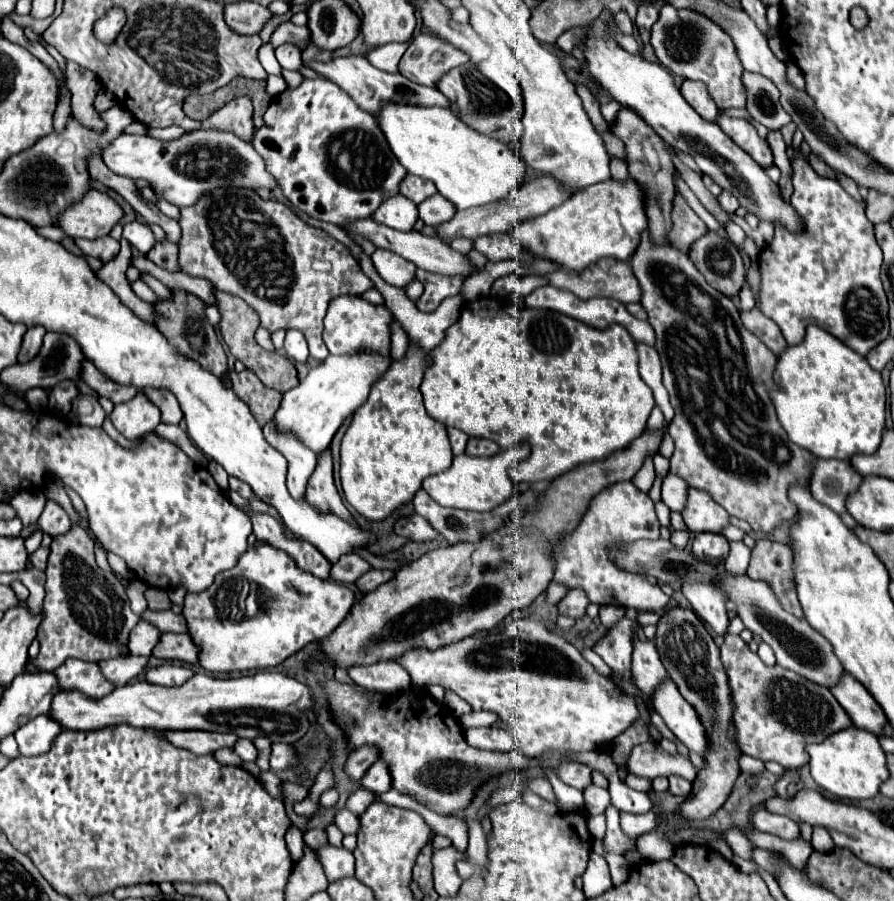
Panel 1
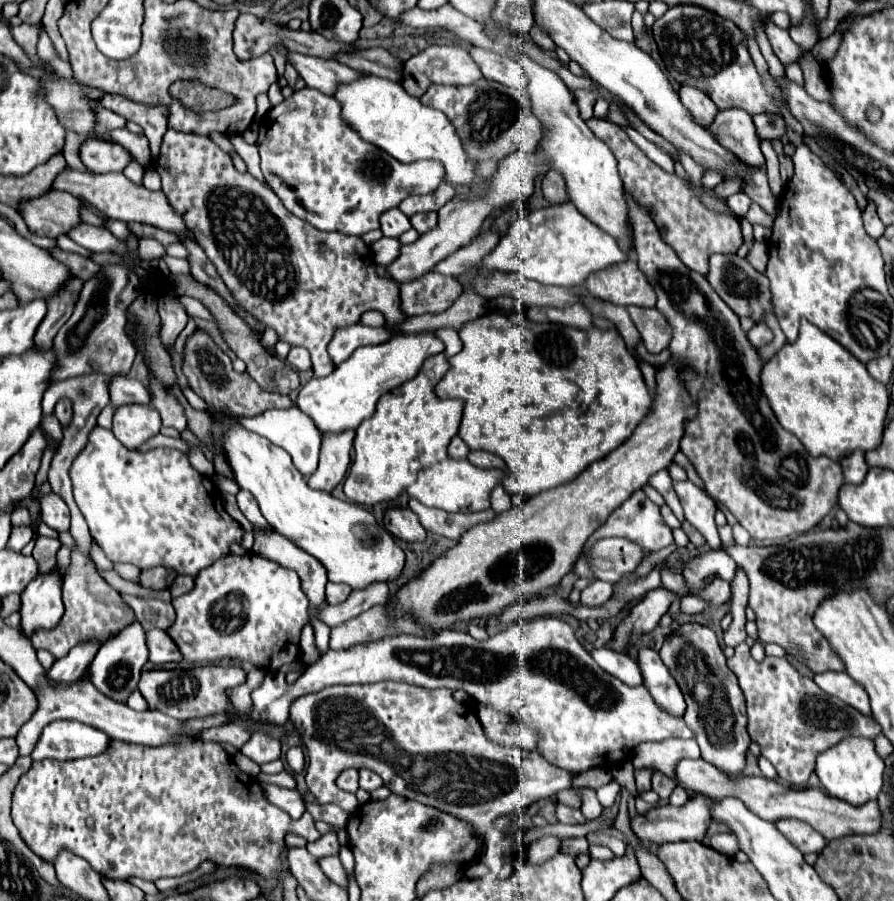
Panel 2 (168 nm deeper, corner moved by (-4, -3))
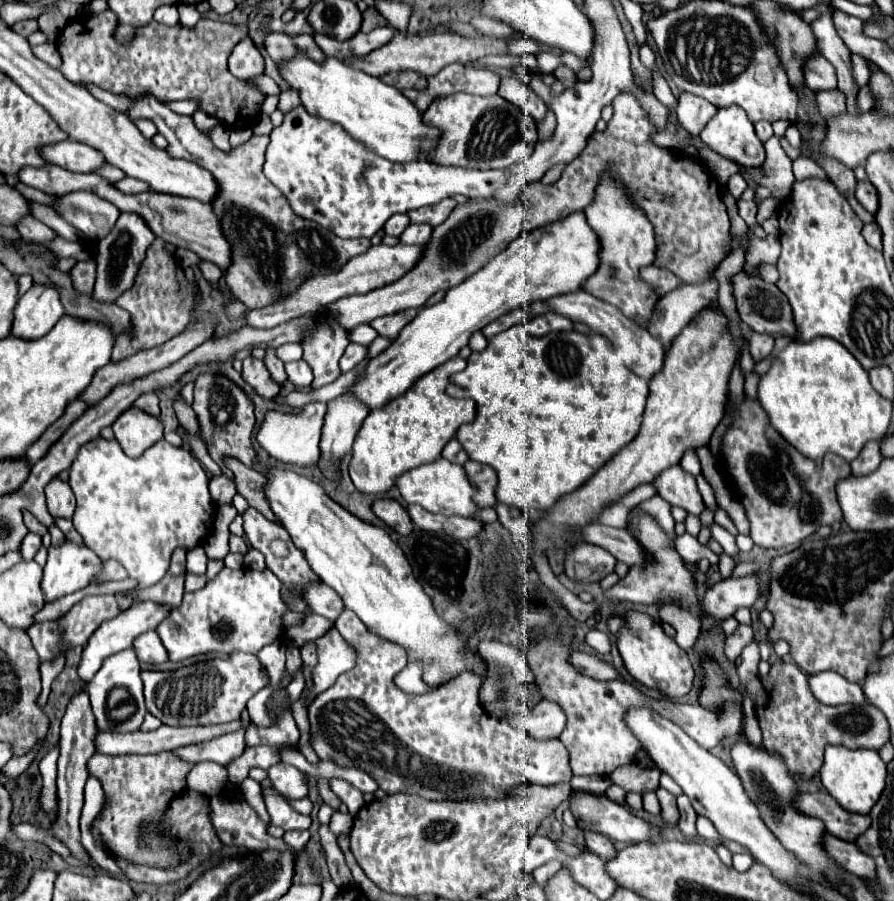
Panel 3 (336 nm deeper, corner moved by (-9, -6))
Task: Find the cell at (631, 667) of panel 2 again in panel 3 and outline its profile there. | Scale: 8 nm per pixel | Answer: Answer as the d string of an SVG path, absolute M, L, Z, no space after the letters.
M574 651L574 653L570 655L570 663L572 663L576 669L580 669L580 673L590 675L590 677L594 677L594 679L604 679L604 681L608 681L608 679L618 679L618 677L620 677L612 663L606 663L606 661L602 661L600 657L590 655L590 653L586 653L586 651Z

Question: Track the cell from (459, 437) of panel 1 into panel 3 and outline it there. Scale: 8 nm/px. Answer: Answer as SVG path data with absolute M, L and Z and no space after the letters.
M450 439L448 445L444 447L442 451L442 457L452 461L452 463L458 463L458 465L464 465L468 461L468 453L464 451L464 447L458 443L458 439Z

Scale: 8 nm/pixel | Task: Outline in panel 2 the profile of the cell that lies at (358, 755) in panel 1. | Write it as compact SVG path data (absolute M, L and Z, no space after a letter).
M349 768L349 770L345 770L343 774L339 774L339 778L337 778L337 786L341 788L341 790L345 790L345 792L357 792L357 780L359 780L359 774L357 774L357 770L355 768Z

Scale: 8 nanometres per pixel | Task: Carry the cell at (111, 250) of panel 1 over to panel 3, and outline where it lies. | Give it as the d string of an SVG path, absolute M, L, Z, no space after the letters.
M32 217L22 219L18 225L18 231L26 241L34 241L34 243L48 243L58 237L50 227L46 227L42 221L32 219Z

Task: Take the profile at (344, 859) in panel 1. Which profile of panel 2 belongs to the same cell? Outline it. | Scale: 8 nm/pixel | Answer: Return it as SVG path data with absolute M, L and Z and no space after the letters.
M333 828L329 834L325 834L321 840L307 844L309 854L313 854L315 858L323 858L323 856L331 856L331 854L339 854L339 842L337 842L337 832L339 828Z

